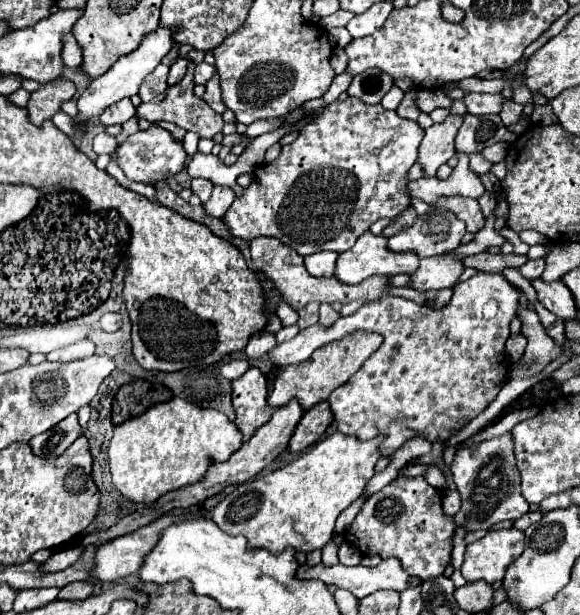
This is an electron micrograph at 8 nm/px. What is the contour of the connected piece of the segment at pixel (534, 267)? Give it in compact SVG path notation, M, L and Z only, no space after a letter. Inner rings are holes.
M539 258L539 260L527 260L525 266L519 268L519 272L525 276L525 278L539 278L545 270L545 258Z

